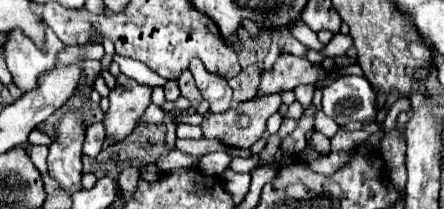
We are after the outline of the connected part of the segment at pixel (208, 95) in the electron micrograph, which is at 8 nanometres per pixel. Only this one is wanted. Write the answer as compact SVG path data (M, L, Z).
M192 59L188 69L194 75L196 87L200 89L202 97L210 103L210 111L212 113L226 111L232 101L232 89L228 85L228 81L220 75L210 75L210 71L206 71L206 67L200 59Z

